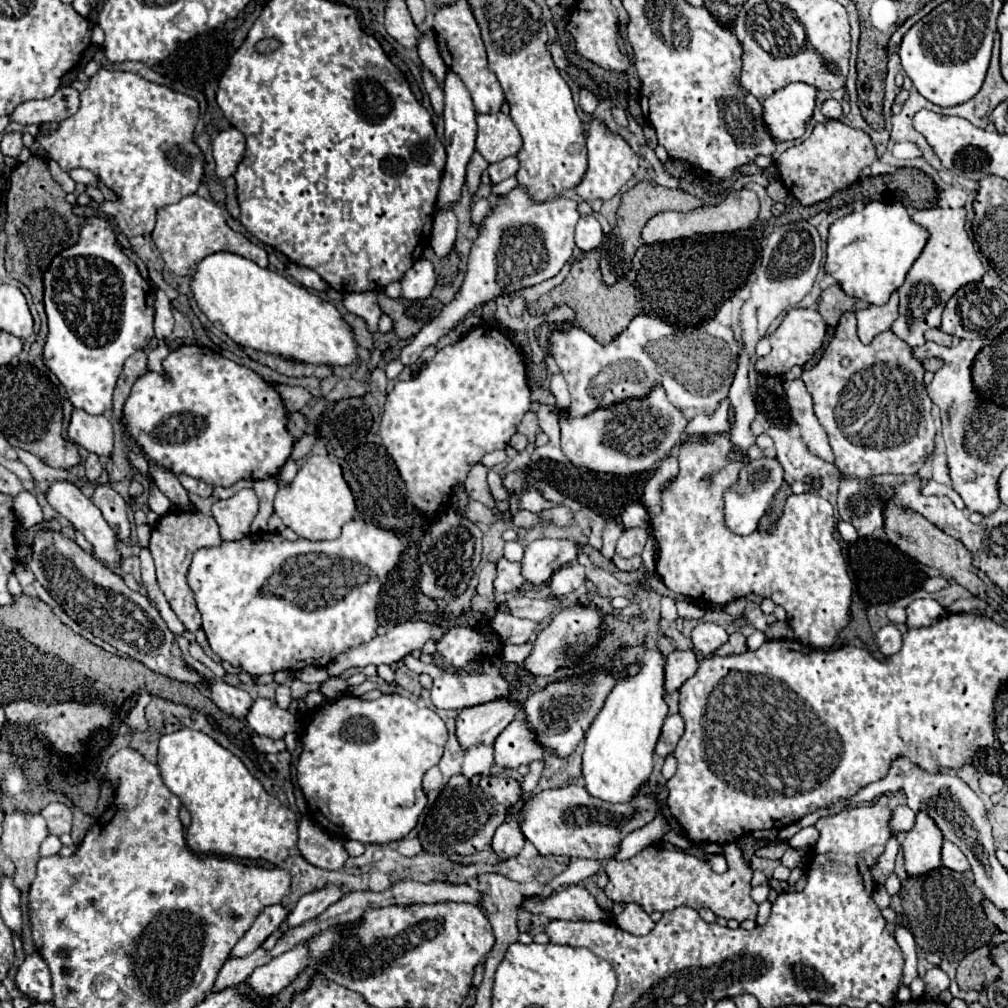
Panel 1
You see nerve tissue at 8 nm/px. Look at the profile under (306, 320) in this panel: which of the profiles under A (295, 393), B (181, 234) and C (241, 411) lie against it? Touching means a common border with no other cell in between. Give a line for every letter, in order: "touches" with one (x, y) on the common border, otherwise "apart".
A: apart
B: touches (229, 252)
C: apart

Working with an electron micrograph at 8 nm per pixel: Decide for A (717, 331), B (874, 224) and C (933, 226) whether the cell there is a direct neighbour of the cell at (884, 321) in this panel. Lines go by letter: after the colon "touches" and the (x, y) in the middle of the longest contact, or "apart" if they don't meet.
A: apart
B: touches (885, 303)
C: touches (897, 310)

